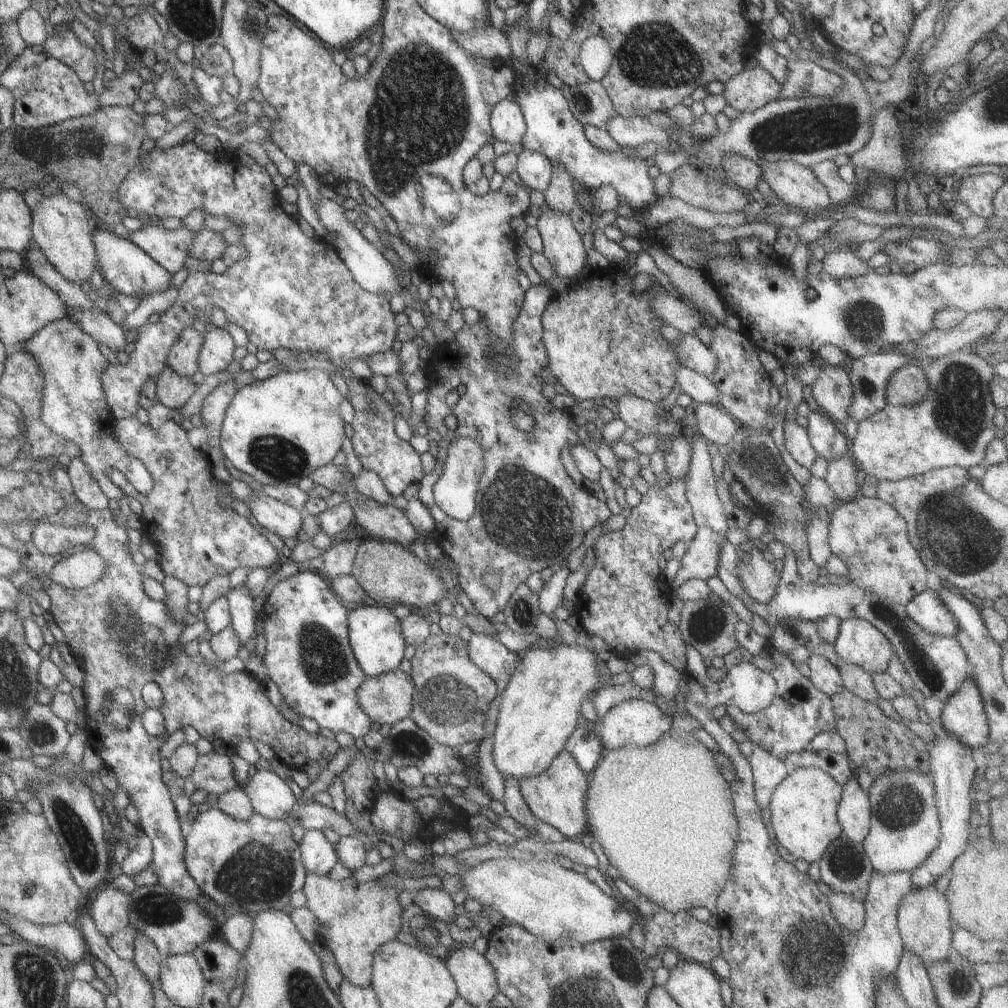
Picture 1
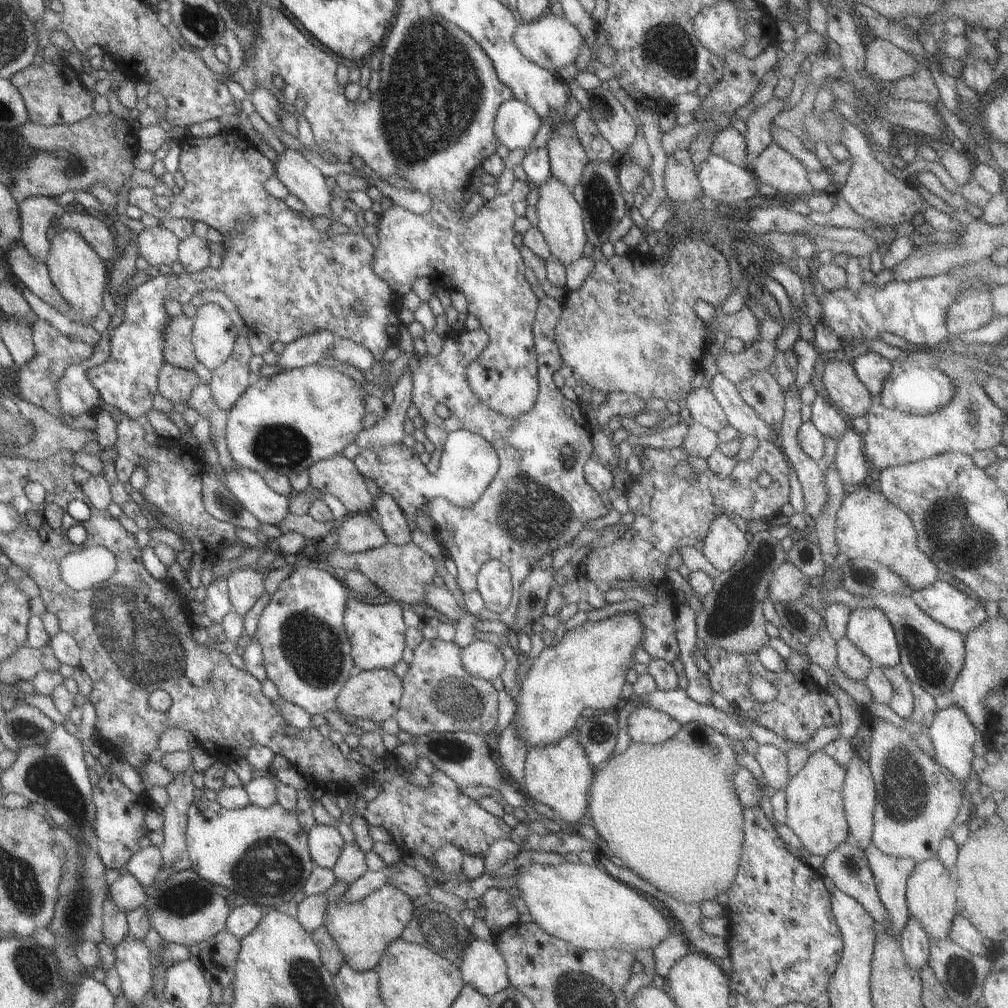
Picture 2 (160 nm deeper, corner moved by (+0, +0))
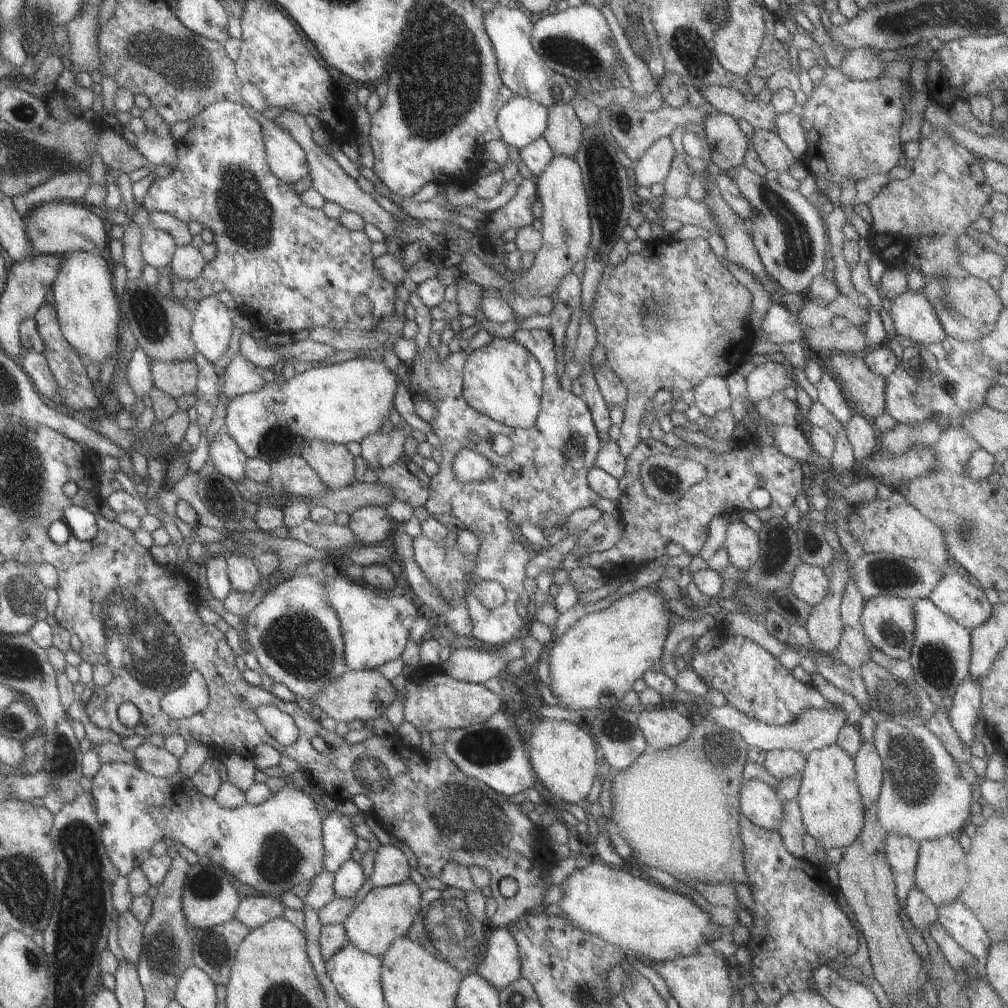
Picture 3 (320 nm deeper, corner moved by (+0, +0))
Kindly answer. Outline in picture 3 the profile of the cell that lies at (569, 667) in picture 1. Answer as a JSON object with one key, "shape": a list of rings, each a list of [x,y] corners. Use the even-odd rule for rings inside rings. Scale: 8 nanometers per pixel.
{"shape":[[[641,587],[638,590],[633,592],[629,592],[629,594],[625,594],[617,600],[611,602],[607,608],[595,611],[592,613],[583,612],[579,619],[577,619],[573,626],[567,628],[566,632],[563,632],[559,638],[555,638],[549,644],[547,644],[547,648],[545,653],[543,654],[543,658],[548,661],[549,666],[549,678],[551,678],[551,694],[561,702],[561,704],[565,704],[565,706],[571,708],[577,707],[585,707],[585,706],[593,706],[599,709],[610,709],[615,708],[621,705],[621,697],[625,692],[628,692],[631,689],[631,684],[637,680],[646,670],[652,668],[655,662],[659,661],[665,651],[665,645],[663,644],[665,641],[665,636],[669,631],[670,622],[668,621],[668,615],[670,614],[669,608],[665,607],[663,596],[659,591],[655,589],[648,589],[647,587]]]}

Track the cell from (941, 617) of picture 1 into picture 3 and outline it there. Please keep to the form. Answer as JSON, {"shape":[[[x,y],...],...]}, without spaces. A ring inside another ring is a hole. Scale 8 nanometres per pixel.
{"shape":[[[950,571],[931,589],[926,599],[944,615],[970,629],[984,623],[992,613],[983,589],[969,583],[963,575]]]}

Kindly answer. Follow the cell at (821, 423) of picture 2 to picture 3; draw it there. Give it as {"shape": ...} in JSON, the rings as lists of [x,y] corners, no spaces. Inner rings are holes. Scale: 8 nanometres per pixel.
{"shape":[[[826,369],[816,382],[817,401],[819,401],[842,425],[854,412],[849,409],[847,399],[834,374]]]}

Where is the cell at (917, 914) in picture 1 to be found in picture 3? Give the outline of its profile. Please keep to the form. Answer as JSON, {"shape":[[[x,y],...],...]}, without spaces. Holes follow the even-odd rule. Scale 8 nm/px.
{"shape":[[[953,833],[920,842],[914,870],[914,885],[916,889],[920,890],[920,893],[924,894],[924,898],[931,901],[936,908],[954,901],[966,886],[968,878],[964,856],[965,853],[959,845],[958,837],[955,838]]]}

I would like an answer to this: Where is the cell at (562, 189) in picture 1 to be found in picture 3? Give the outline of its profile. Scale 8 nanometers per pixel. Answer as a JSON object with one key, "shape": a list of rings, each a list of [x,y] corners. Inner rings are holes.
{"shape":[[[555,99],[547,108],[547,126],[542,137],[554,155],[573,158],[582,139],[582,124],[570,103]]]}

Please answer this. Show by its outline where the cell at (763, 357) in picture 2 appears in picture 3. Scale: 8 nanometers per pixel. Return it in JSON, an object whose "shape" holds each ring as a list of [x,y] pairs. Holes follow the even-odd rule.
{"shape":[[[775,361],[762,362],[745,378],[748,400],[756,403],[776,392],[783,392],[786,386],[798,386],[790,368]]]}

